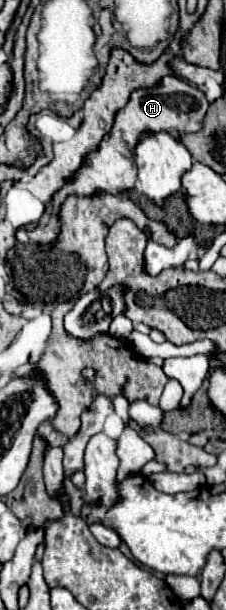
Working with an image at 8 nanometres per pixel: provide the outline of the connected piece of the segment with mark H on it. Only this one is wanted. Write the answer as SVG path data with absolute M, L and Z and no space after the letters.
M163 76L157 86L153 88L139 88L133 90L129 96L129 104L117 112L113 128L101 138L101 144L97 150L89 152L81 166L75 170L73 180L65 182L63 188L59 188L53 198L51 198L51 216L45 216L47 222L45 226L37 226L35 230L25 230L27 236L35 242L55 242L59 234L59 206L69 194L79 194L79 196L91 196L97 190L105 190L111 194L119 194L123 190L129 190L135 186L137 178L137 166L133 160L133 148L137 144L137 136L143 130L153 130L153 132L169 132L179 140L181 132L197 132L201 128L203 116L207 112L209 100L203 96L203 92L175 76Z

